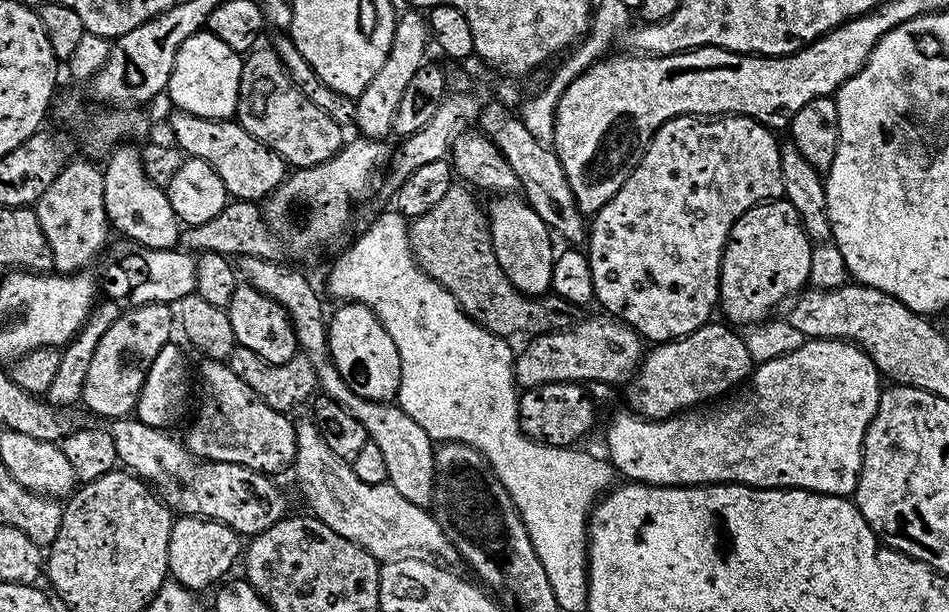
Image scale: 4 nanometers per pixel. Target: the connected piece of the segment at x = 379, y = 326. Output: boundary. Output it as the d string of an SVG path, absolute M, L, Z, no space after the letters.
M351 302L336 312L327 325L328 346L332 352L332 362L362 398L374 403L389 403L400 395L400 351L390 338L383 320L373 309L363 302Z

